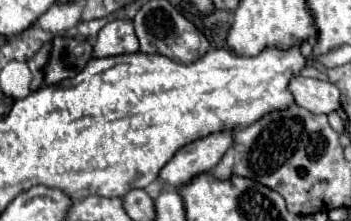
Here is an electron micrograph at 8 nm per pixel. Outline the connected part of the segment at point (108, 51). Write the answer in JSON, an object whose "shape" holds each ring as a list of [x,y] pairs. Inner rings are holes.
{"shape":[[[115,19],[99,31],[93,47],[93,57],[113,57],[137,51],[139,51],[139,39],[135,35],[133,21]]]}

